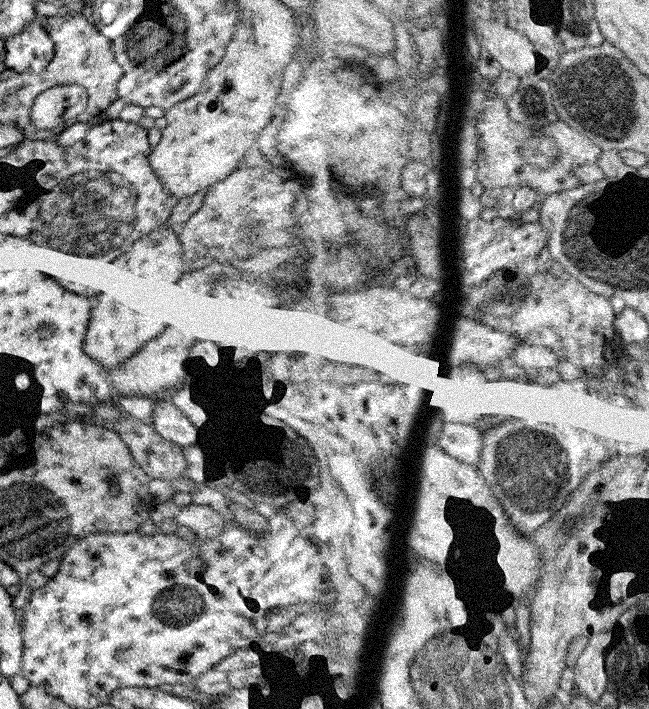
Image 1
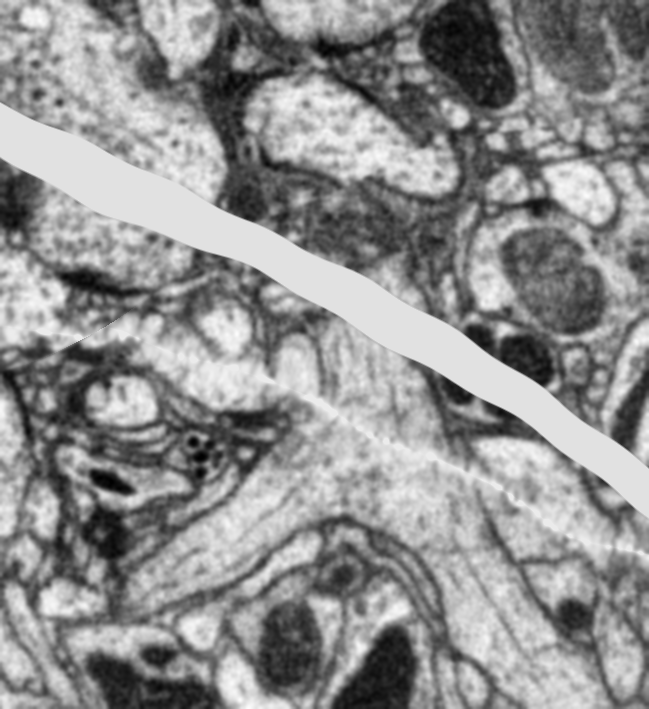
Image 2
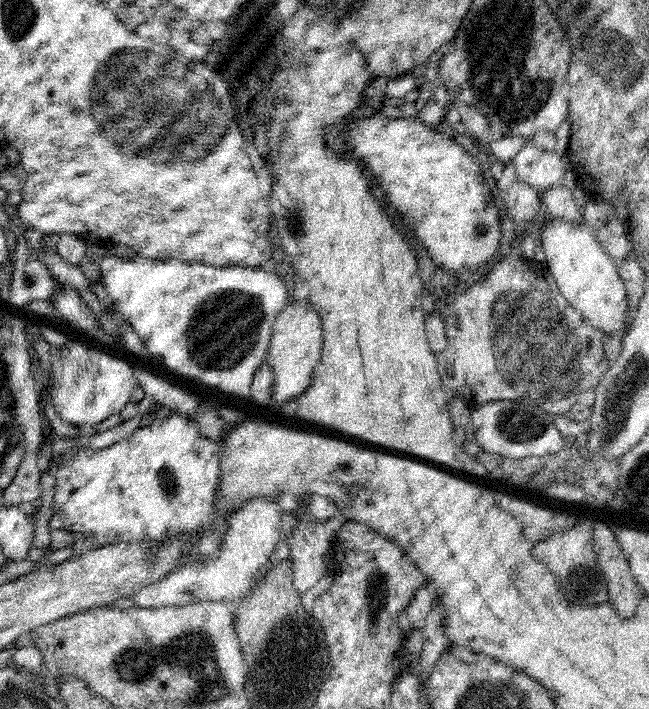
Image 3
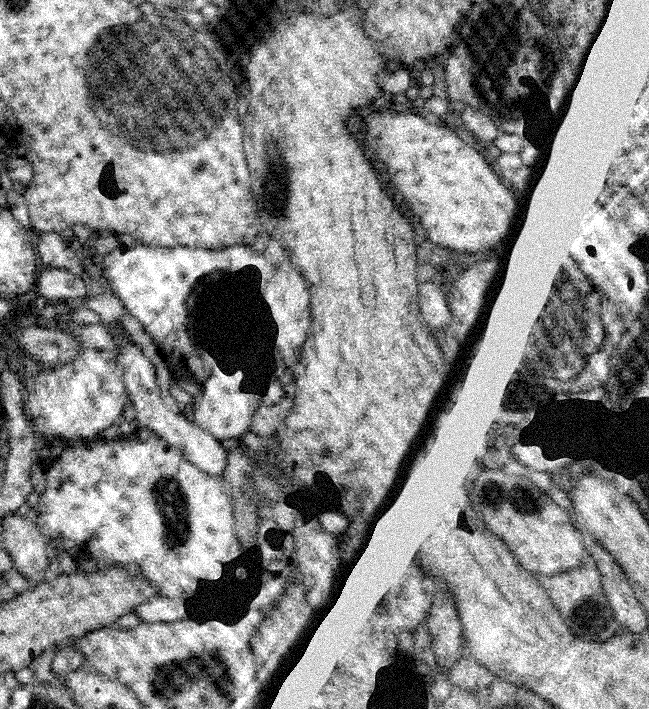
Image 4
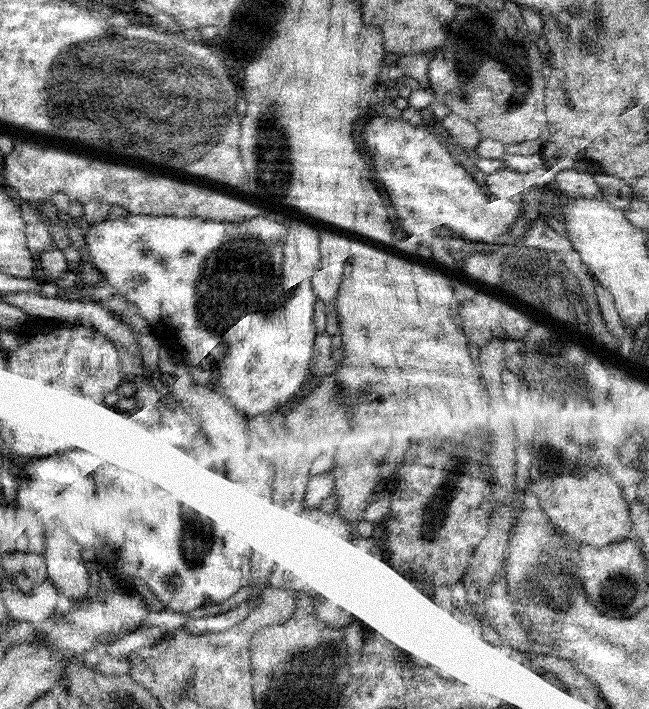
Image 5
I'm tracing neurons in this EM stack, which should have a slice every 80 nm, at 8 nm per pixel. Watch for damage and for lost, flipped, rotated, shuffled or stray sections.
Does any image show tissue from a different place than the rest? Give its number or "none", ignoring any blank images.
1

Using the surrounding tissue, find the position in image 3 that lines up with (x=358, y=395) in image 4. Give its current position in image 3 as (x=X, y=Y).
(x=366, y=424)

